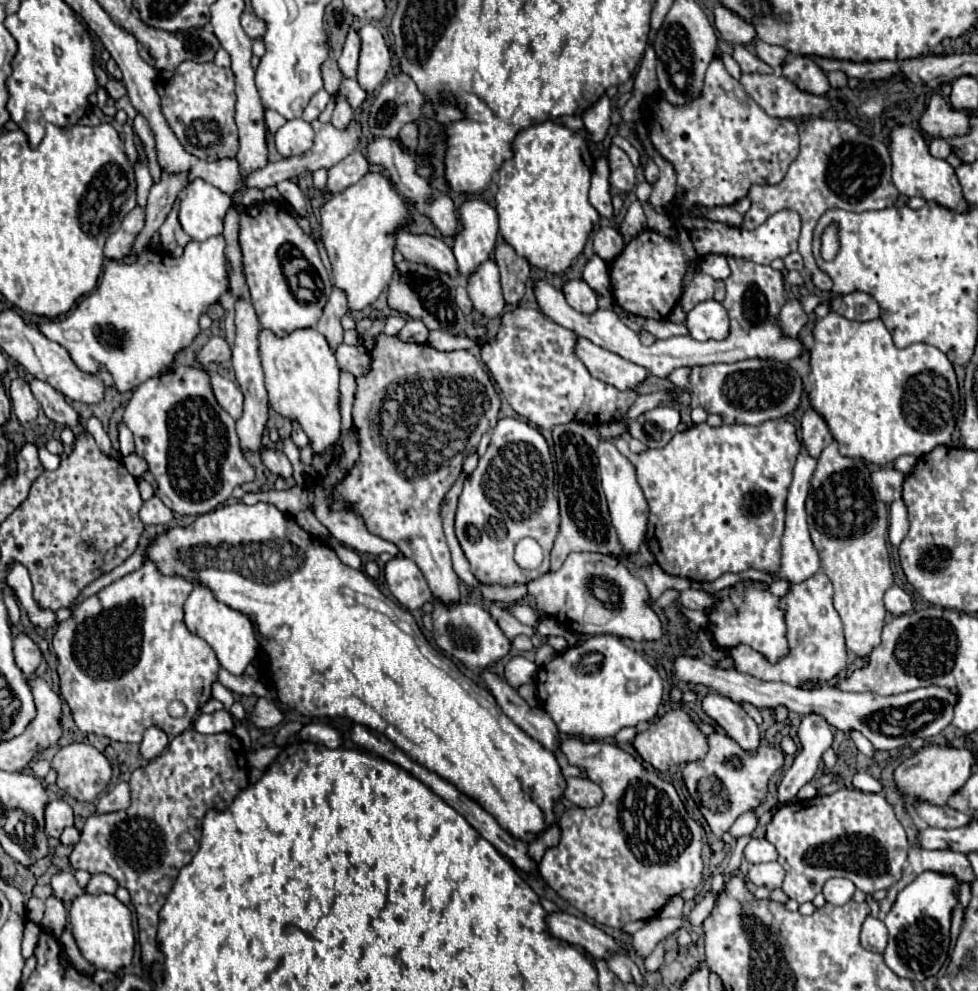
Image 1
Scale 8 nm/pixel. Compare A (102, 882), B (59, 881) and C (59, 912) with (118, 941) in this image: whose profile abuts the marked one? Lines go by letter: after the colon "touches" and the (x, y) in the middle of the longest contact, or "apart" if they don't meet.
A: touches (97, 894)
B: touches (74, 899)
C: touches (67, 917)

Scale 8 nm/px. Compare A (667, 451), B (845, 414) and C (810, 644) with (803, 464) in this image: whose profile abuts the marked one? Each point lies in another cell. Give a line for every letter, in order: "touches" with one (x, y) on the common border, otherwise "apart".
A: touches (785, 509)
B: apart
C: touches (805, 579)

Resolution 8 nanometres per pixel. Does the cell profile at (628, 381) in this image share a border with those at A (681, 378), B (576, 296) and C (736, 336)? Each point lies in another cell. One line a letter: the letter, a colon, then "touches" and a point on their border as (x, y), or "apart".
A: apart
B: apart
C: touches (613, 352)

